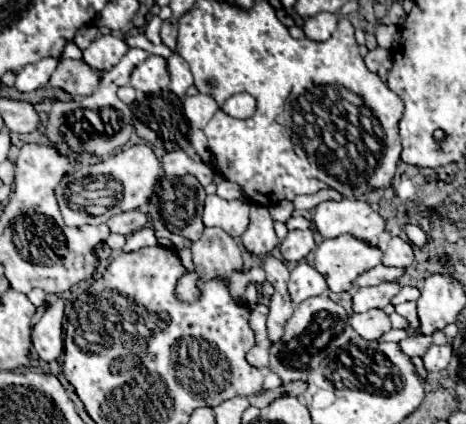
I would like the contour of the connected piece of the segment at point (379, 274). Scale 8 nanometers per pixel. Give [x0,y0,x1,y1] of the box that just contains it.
[353,265,403,287]

